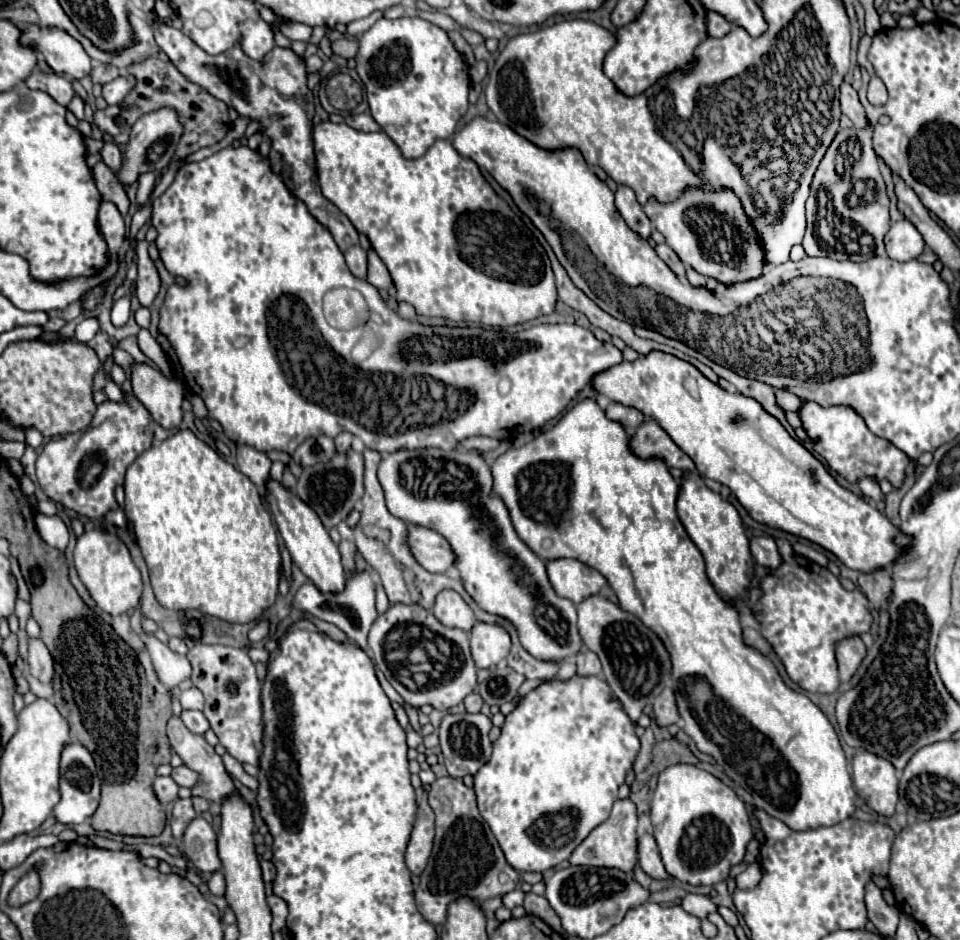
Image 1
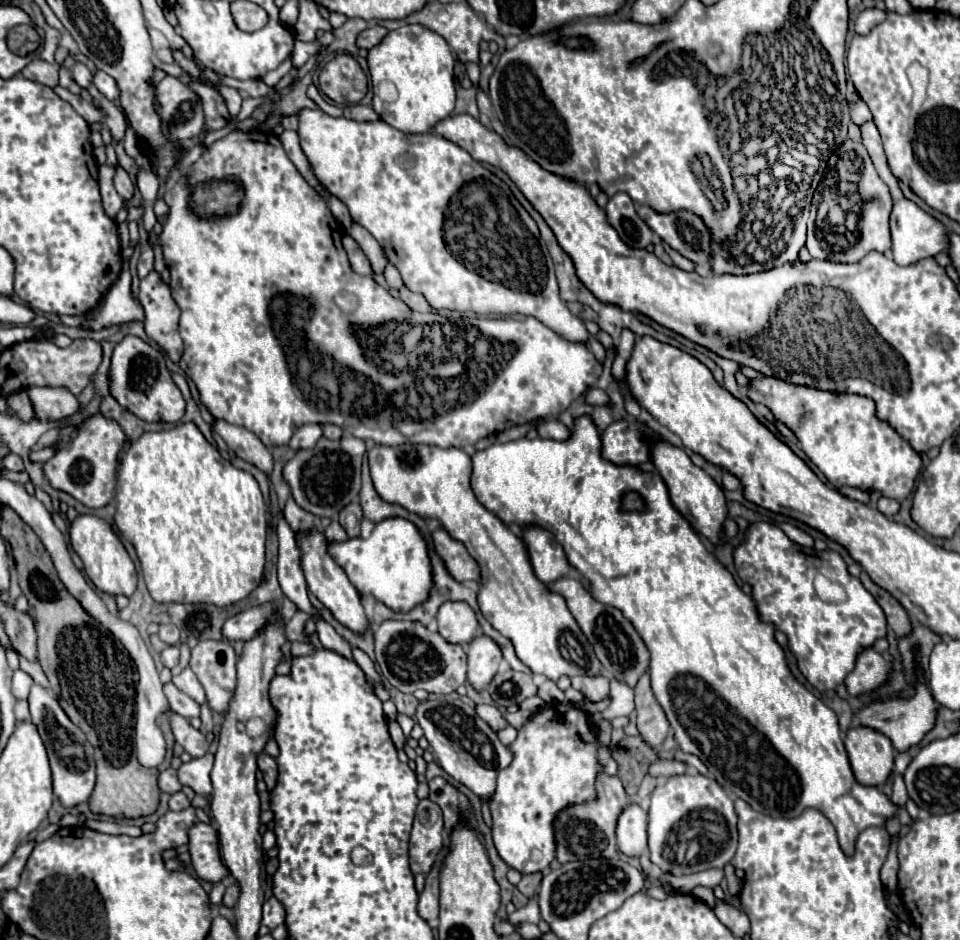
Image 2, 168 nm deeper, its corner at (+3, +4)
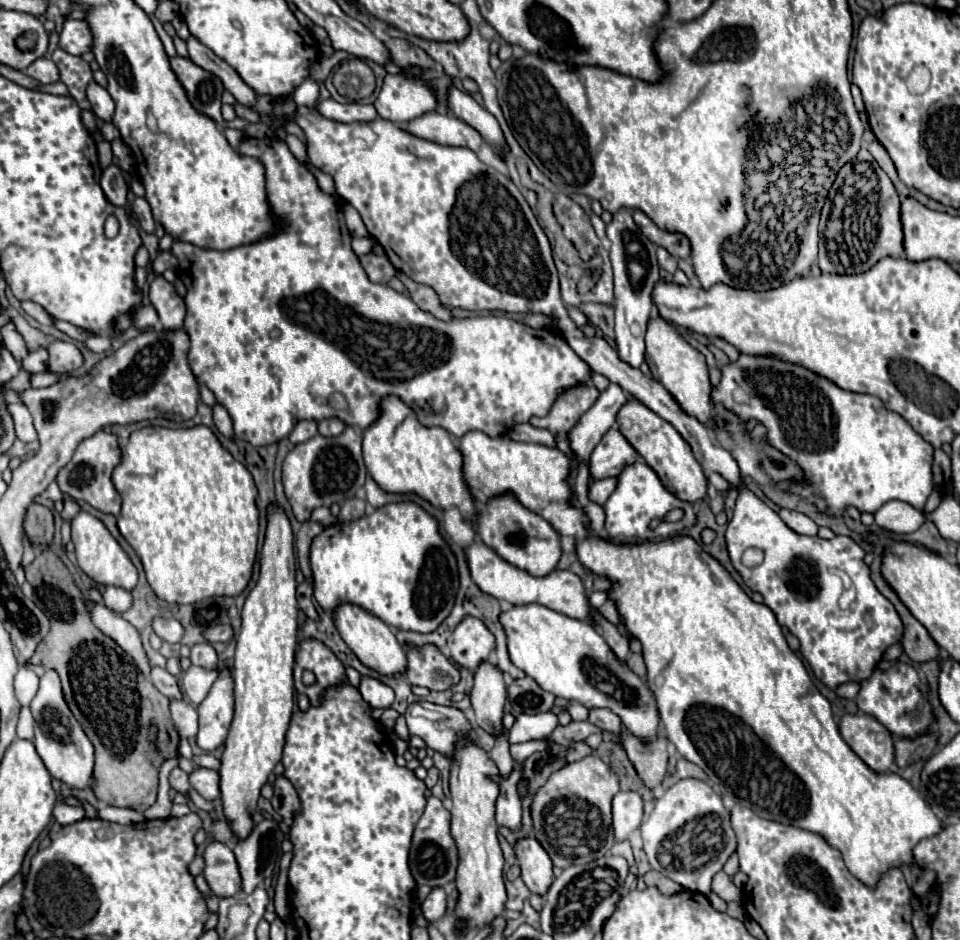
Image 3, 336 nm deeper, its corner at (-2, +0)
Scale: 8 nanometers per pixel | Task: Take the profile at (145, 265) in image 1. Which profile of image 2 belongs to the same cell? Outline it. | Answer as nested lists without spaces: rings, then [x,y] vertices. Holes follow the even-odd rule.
[[[152,270],[140,280],[138,302],[144,308],[144,328],[148,338],[154,340],[174,364],[178,364],[182,354],[182,338],[178,334],[180,310],[172,300],[168,284],[158,272]]]

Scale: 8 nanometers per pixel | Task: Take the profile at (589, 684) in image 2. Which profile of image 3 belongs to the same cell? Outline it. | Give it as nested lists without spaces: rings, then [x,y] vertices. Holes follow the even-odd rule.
[[[595,708],[589,712],[589,722],[595,724],[597,728],[605,730],[605,732],[611,732],[619,738],[619,744],[621,744],[621,720],[611,712],[611,710],[605,710],[605,708]]]

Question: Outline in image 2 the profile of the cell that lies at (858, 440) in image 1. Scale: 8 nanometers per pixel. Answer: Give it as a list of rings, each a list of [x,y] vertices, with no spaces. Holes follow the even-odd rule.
[[[762,376],[748,388],[752,402],[766,404],[772,414],[790,426],[800,440],[800,448],[820,468],[834,488],[856,486],[862,490],[880,490],[882,496],[904,500],[914,490],[922,458],[900,434],[874,416],[874,402],[856,394],[832,394],[808,386],[788,384],[778,378]]]

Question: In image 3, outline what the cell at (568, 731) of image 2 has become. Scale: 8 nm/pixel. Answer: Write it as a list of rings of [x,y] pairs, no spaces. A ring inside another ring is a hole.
[[[523,838],[515,844],[515,856],[521,866],[521,878],[525,886],[539,896],[545,896],[553,882],[553,864],[547,852],[535,838]]]

